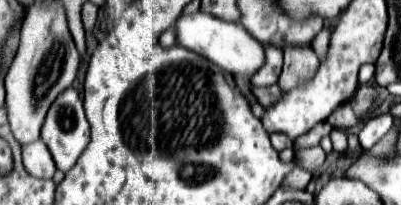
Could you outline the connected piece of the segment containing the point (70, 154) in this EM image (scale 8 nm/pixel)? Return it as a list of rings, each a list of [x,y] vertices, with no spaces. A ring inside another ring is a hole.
[[[73,87],[59,93],[59,97],[51,103],[41,127],[41,139],[49,147],[59,171],[67,173],[77,163],[77,157],[83,153],[85,145],[89,143],[89,123],[83,111],[83,101],[79,99],[79,93]]]

